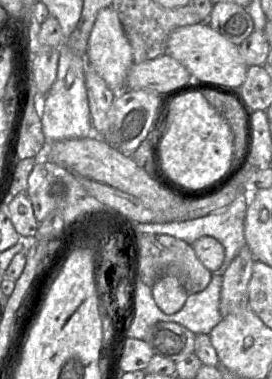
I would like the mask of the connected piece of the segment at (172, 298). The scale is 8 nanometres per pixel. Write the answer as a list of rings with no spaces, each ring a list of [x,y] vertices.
[[[173,276],[160,278],[151,287],[151,291],[157,307],[166,315],[179,312],[188,297],[183,285]]]

